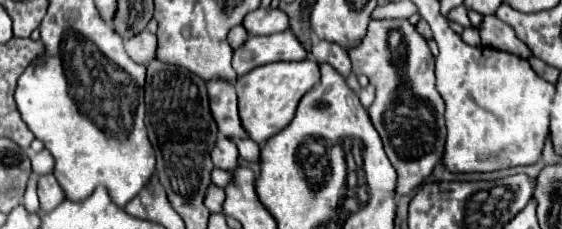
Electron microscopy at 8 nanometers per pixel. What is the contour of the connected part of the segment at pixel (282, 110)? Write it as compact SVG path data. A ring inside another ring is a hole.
M312 58L300 60L300 62L272 62L258 66L238 78L236 92L238 92L238 108L242 126L246 128L248 136L254 142L268 140L270 136L278 134L282 128L288 126L288 122L294 118L296 106L300 98L314 88L314 84L320 80L320 68Z

